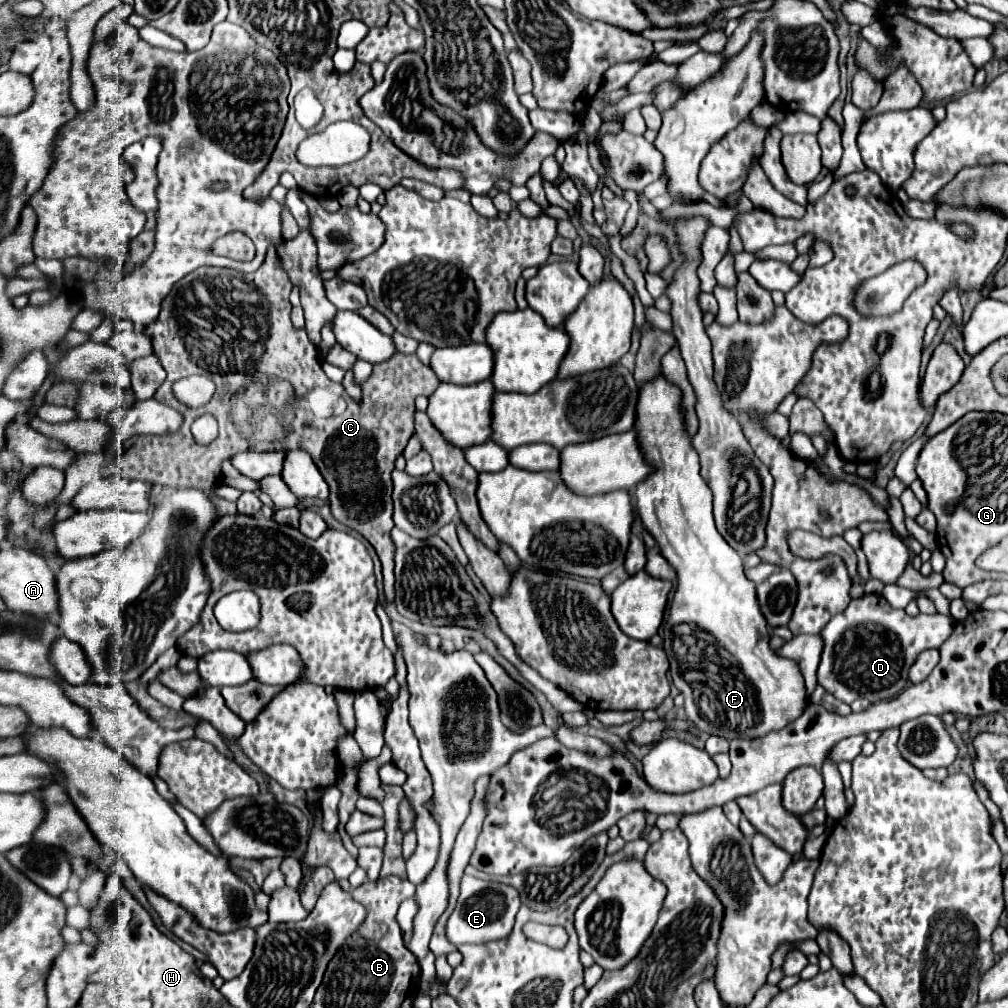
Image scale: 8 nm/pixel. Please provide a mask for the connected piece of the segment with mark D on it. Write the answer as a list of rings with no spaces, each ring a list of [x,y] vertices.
[[[862,595],[852,599],[844,613],[828,621],[820,633],[824,639],[818,683],[844,703],[866,697],[870,703],[896,697],[908,683],[908,671],[916,657],[932,647],[940,647],[954,629],[954,619],[946,615],[910,617],[904,609],[894,609],[882,595]]]

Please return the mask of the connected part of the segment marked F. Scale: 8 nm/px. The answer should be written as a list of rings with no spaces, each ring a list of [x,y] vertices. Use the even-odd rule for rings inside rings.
[[[662,373],[654,375],[650,381],[644,381],[640,383],[640,391],[638,391],[638,405],[636,405],[636,421],[634,421],[634,431],[636,431],[636,437],[638,437],[638,443],[640,443],[640,451],[646,459],[646,463],[652,467],[652,473],[640,481],[636,485],[636,491],[634,491],[634,497],[636,497],[636,507],[638,507],[638,513],[640,513],[640,519],[644,523],[644,529],[656,539],[656,545],[660,547],[660,553],[662,557],[672,565],[672,569],[676,571],[676,579],[678,579],[678,585],[676,585],[676,591],[674,591],[674,599],[670,603],[670,613],[668,613],[668,619],[666,619],[666,625],[664,625],[664,651],[670,659],[670,677],[672,677],[672,683],[674,687],[684,695],[684,711],[686,711],[686,719],[700,731],[708,733],[708,735],[718,735],[718,737],[726,737],[726,739],[754,739],[754,737],[764,737],[766,733],[770,731],[778,731],[778,729],[784,729],[786,725],[790,725],[792,721],[796,721],[796,717],[800,717],[806,709],[806,703],[808,703],[808,695],[806,695],[806,685],[804,685],[804,677],[800,673],[800,667],[796,661],[788,659],[788,657],[780,657],[772,647],[770,647],[770,629],[768,629],[768,623],[766,623],[766,617],[760,613],[760,605],[758,605],[758,597],[756,597],[756,587],[754,583],[744,575],[744,569],[742,569],[742,557],[724,541],[724,537],[718,533],[718,529],[714,527],[714,517],[712,517],[712,491],[708,489],[706,481],[702,479],[700,475],[700,459],[696,455],[696,449],[692,447],[692,437],[688,435],[688,429],[686,429],[686,419],[684,419],[684,407],[682,407],[682,393],[680,393],[680,387],[678,385],[672,385],[672,381],[668,381]],[[679,624],[696,625],[696,627],[702,628],[708,633],[712,633],[716,637],[716,645],[678,645],[678,629]],[[678,657],[704,657],[700,663],[696,665],[682,665],[678,663]]]

